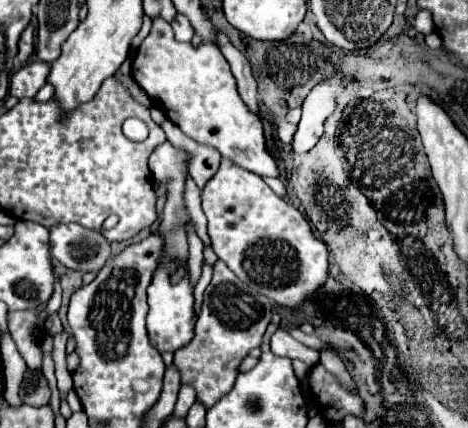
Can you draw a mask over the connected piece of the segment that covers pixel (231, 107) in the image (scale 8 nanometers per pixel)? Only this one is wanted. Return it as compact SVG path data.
M155 18L151 32L147 34L147 38L141 42L141 46L137 50L137 56L135 56L133 68L131 68L131 76L147 92L151 102L157 108L161 108L165 112L165 116L171 118L187 136L191 136L193 140L197 140L201 144L217 148L223 158L233 160L237 166L241 166L249 172L255 172L259 176L273 176L273 178L279 176L277 164L265 148L261 118L255 116L245 106L245 102L241 102L241 96L237 92L237 84L229 70L229 64L227 64L225 56L221 54L221 50L217 46L213 46L213 42L201 42L199 46L195 46L193 42L177 42L173 38L171 24L165 22L163 18Z

